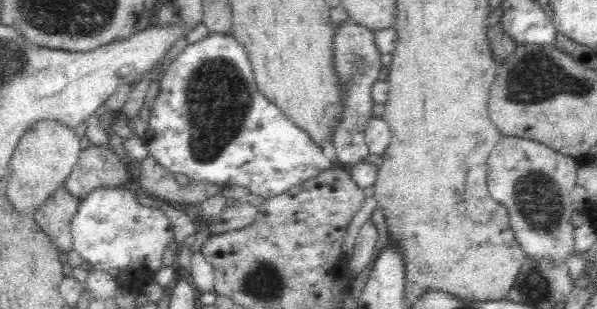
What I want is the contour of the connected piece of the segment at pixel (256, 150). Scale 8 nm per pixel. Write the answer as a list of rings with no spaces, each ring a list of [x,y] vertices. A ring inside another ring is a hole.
[[[211,35],[188,45],[177,56],[161,82],[143,136],[148,156],[167,173],[181,174],[191,183],[215,187],[239,186],[255,196],[269,199],[332,168],[334,160],[323,154],[309,135],[287,121],[277,106],[272,106],[258,91],[253,68],[245,48],[233,36]]]

